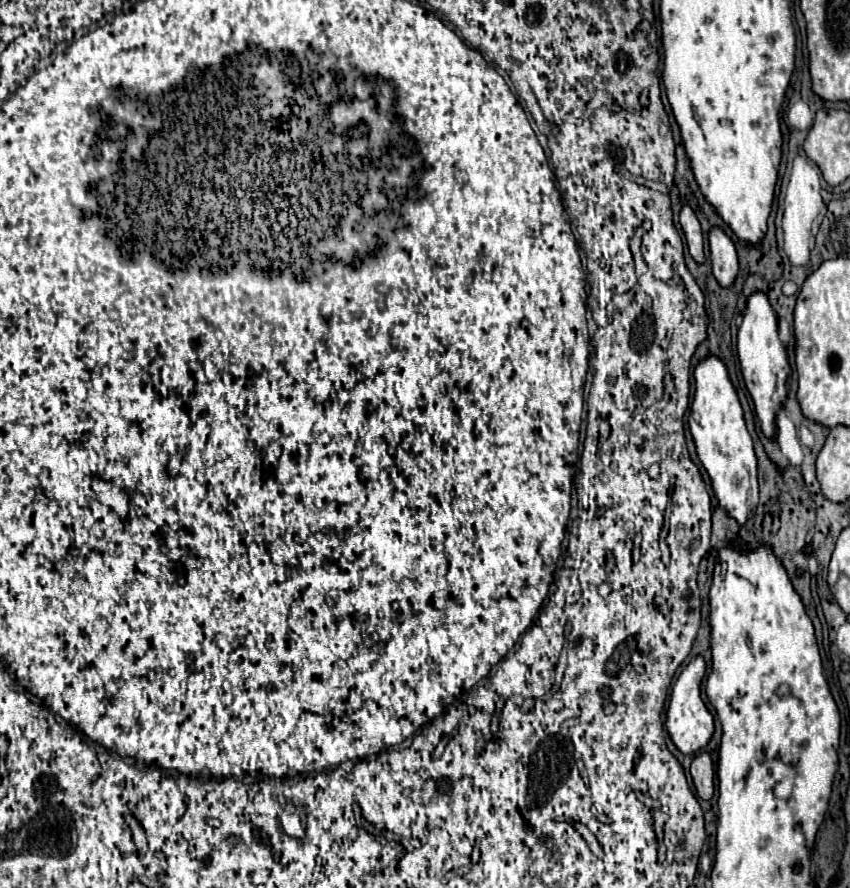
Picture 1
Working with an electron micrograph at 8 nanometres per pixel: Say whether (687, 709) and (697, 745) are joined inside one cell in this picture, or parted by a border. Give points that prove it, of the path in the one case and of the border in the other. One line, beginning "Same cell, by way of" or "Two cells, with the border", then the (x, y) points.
Same cell, by way of (694, 742)

